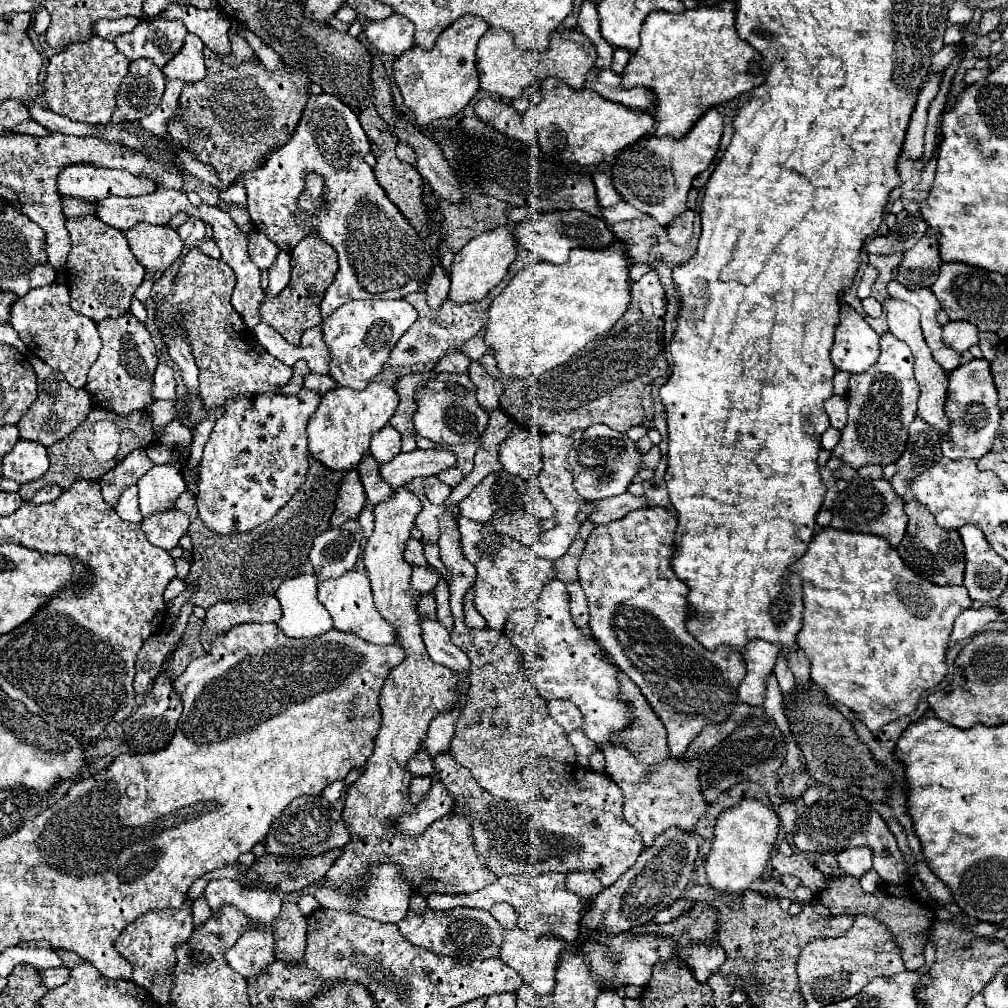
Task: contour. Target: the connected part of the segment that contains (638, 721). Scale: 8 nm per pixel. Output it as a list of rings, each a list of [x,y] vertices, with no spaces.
[[[623,672],[617,674],[617,682],[621,698],[625,698],[629,706],[633,706],[633,722],[629,722],[629,726],[625,726],[621,734],[613,734],[611,742],[623,744],[647,766],[665,760],[669,756],[669,746],[661,720],[651,710],[639,688]]]

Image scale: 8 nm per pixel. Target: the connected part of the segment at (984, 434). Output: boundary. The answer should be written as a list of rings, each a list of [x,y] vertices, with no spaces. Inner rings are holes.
[[[985,358],[971,360],[949,374],[949,390],[945,402],[945,414],[951,422],[951,432],[941,440],[943,456],[947,458],[973,458],[985,456],[995,440],[1001,410],[997,406],[997,390],[991,378],[991,368]]]

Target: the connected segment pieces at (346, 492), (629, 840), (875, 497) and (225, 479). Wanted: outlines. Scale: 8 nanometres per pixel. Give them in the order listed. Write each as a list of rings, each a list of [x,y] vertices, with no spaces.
[[[357,468],[345,472],[341,486],[337,490],[337,502],[335,502],[335,510],[333,510],[333,518],[331,518],[331,528],[341,526],[341,522],[357,518],[359,512],[363,510],[367,496],[365,490],[361,488],[361,480],[359,480],[359,472]]]
[[[501,408],[489,414],[487,430],[475,454],[475,468],[453,488],[445,500],[447,510],[439,518],[441,562],[451,576],[451,614],[455,616],[451,640],[471,660],[471,688],[469,702],[457,720],[455,738],[451,742],[450,753],[456,762],[445,762],[445,754],[433,758],[437,772],[433,780],[445,786],[453,796],[453,814],[465,814],[469,818],[473,816],[469,806],[489,810],[489,806],[493,806],[493,790],[497,790],[497,818],[471,818],[475,850],[489,872],[509,876],[529,870],[591,870],[603,886],[611,886],[635,864],[643,850],[641,836],[623,820],[621,788],[605,774],[575,766],[577,754],[567,740],[567,732],[555,724],[547,712],[547,702],[529,686],[521,654],[509,638],[501,630],[467,630],[463,624],[461,600],[475,582],[475,566],[461,554],[457,520],[451,510],[465,500],[487,474],[501,472],[497,448],[511,430],[513,420]]]
[[[855,476],[850,488],[838,494],[831,511],[833,528],[875,534],[875,536],[885,538],[891,546],[897,546],[907,530],[903,498],[899,498],[895,494],[895,490],[891,488],[891,484],[887,480],[861,480],[859,476]]]
[[[311,390],[299,394],[257,394],[227,404],[203,452],[197,508],[203,522],[219,534],[247,532],[267,522],[303,486],[309,470],[305,426],[321,396]]]

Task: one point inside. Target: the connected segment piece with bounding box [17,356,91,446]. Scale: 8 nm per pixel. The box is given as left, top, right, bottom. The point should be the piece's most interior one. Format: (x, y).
(59, 409)

